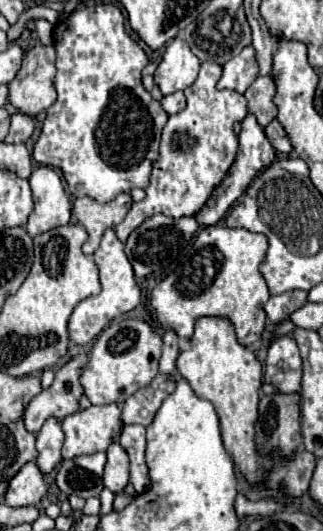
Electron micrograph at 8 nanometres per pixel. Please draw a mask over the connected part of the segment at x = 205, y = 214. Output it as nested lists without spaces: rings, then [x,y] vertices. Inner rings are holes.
[[[247,113],[245,119],[241,121],[241,125],[243,125],[243,129],[241,129],[241,135],[239,135],[239,151],[237,151],[237,159],[235,159],[233,167],[227,171],[225,179],[215,187],[215,191],[213,191],[213,195],[209,197],[209,201],[205,203],[205,207],[195,215],[195,219],[197,219],[197,223],[199,223],[201,227],[215,225],[215,223],[229,211],[229,207],[245,193],[245,189],[247,189],[247,185],[251,183],[251,179],[253,179],[261,169],[269,167],[269,165],[273,163],[273,159],[275,159],[275,149],[273,149],[273,145],[269,143],[269,139],[265,137],[265,129],[257,123],[255,115],[253,115],[253,113]]]

